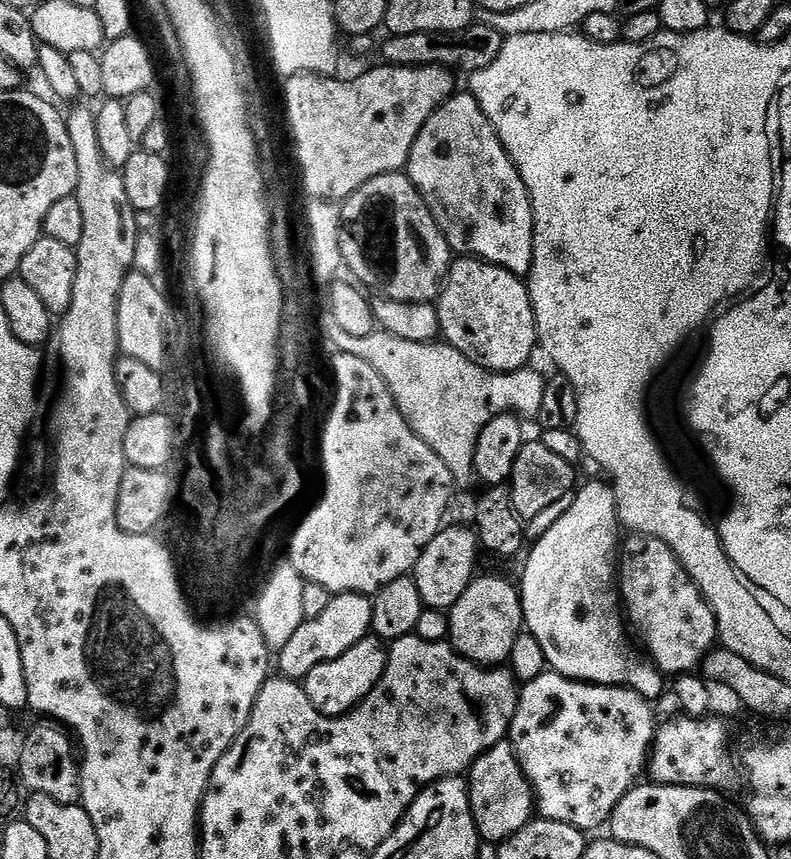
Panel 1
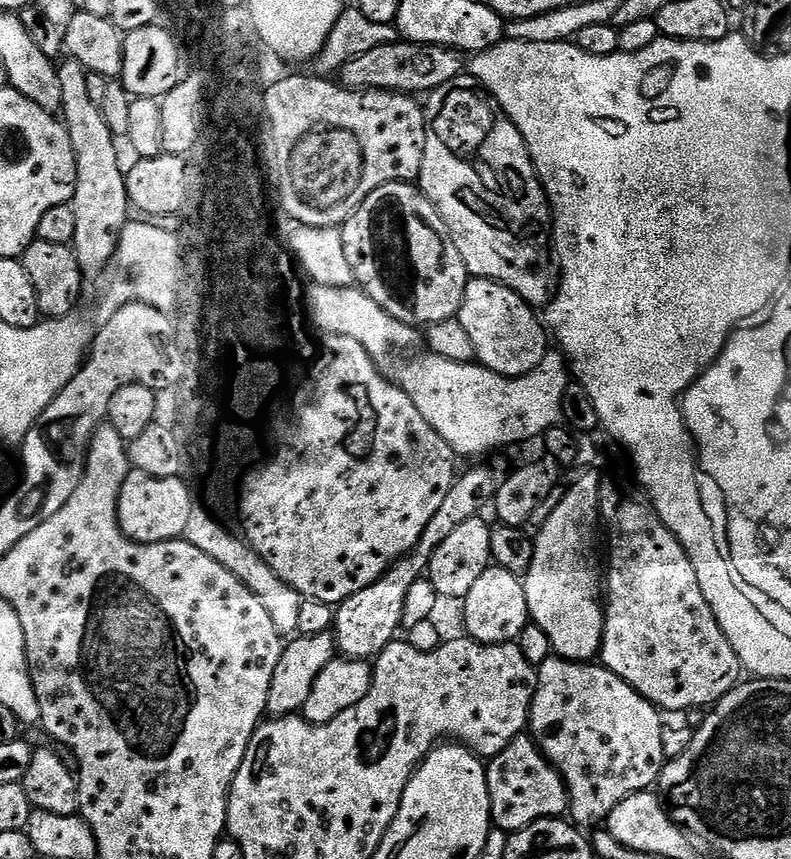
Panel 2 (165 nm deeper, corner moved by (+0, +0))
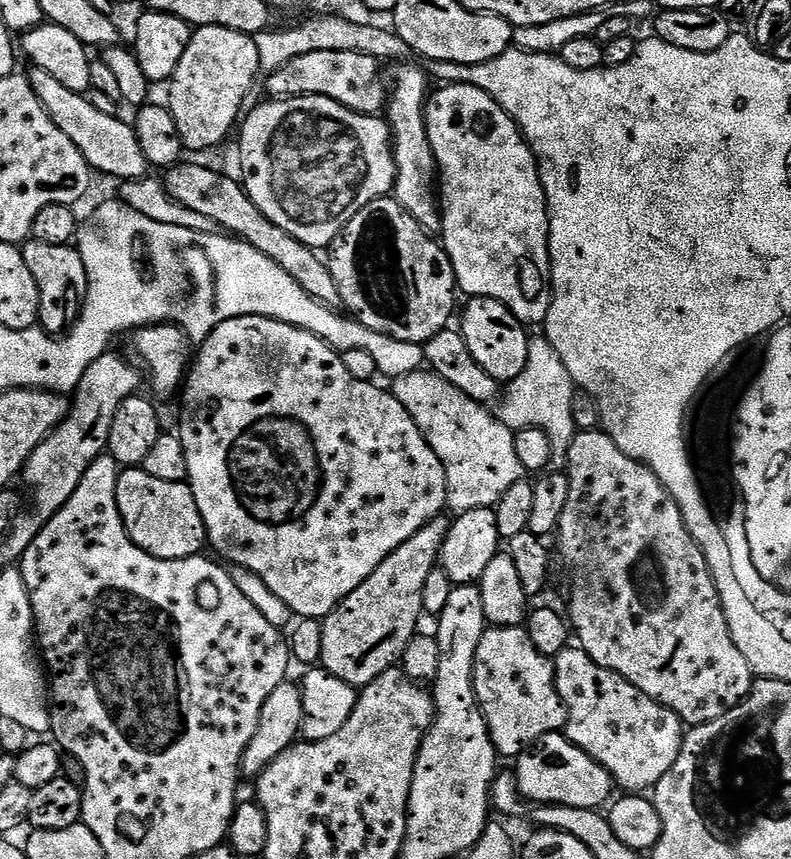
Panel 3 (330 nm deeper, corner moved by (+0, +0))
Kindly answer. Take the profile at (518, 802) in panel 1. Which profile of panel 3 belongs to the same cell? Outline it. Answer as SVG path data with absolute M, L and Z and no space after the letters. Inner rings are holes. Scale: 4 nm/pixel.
M563 731L547 732L542 738L538 738L525 752L521 752L519 756L515 757L514 764L516 764L514 779L517 792L524 797L525 801L536 806L596 810L601 807L599 804L607 805L609 803L608 795L614 792L612 777L608 771L598 762L594 762L594 758L590 758L590 754L586 754L578 746L574 746L574 742L570 742Z

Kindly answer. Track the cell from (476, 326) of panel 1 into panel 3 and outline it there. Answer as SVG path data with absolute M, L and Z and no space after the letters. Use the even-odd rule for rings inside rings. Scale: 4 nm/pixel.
M472 298L467 303L464 308L464 321L458 324L458 328L464 333L466 346L470 346L470 354L474 354L478 366L482 366L482 370L486 370L490 378L501 382L518 378L518 374L526 370L529 329L502 302Z

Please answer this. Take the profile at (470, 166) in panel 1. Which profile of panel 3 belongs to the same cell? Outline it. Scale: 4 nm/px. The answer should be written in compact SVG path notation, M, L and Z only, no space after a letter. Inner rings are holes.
M449 84L443 86L431 93L428 102L424 106L424 125L430 138L430 146L434 150L434 158L438 169L438 204L442 209L440 212L440 232L442 233L442 243L444 252L450 258L454 266L456 275L456 286L461 293L465 292L465 297L479 298L481 300L497 300L507 306L515 316L520 319L521 324L525 326L543 325L544 319L548 316L550 302L552 301L552 259L548 253L548 203L544 187L540 181L540 169L536 163L536 155L532 153L532 148L524 135L520 132L519 126L486 94L486 90L478 90L478 86L469 84Z

